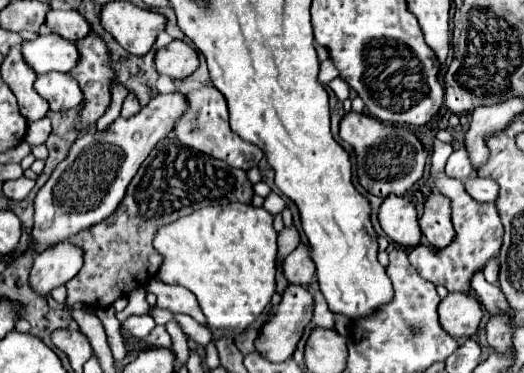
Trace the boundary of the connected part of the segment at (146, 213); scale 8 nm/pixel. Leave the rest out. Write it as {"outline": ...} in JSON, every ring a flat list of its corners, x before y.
{"outline":[[166,137,140,165,112,217,70,239,70,243,84,251,84,267,70,285,66,285,68,305,84,303,90,307,110,307,118,297,128,297,136,285,148,283,162,265,162,255,152,245,158,227,202,207,232,201,250,203,252,195,252,183,248,181,246,171,234,169,224,161,198,153,176,139]]}

